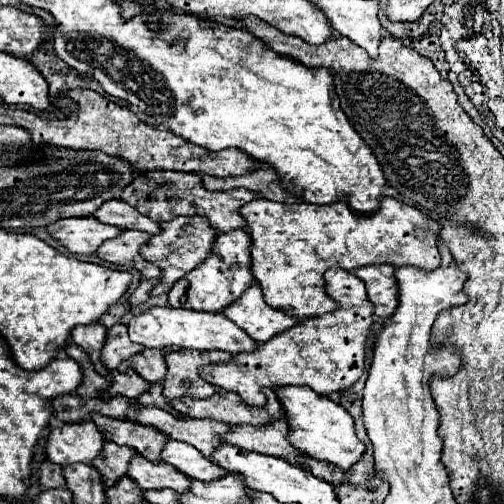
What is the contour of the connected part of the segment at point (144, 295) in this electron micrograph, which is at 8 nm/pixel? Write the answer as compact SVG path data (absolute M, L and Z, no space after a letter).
M142 279L142 283L138 285L138 289L130 295L130 305L132 307L138 307L140 303L148 301L150 299L150 291L154 289L154 281L148 281L148 279Z

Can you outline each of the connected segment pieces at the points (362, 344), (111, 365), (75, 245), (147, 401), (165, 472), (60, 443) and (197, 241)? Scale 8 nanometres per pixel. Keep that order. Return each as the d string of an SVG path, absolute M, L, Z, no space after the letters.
M330 269L326 273L326 293L338 301L338 309L332 313L306 319L292 329L272 337L272 341L260 343L254 353L240 353L228 365L204 365L200 375L204 381L234 391L246 405L264 407L264 387L286 385L310 385L318 395L342 393L354 385L364 373L366 341L374 325L374 305L368 299L364 281L354 273L342 269Z
M116 323L108 331L108 339L106 339L106 345L102 349L102 361L104 361L104 365L108 365L108 369L116 369L122 361L134 357L142 349L144 349L142 345L130 341L128 327L122 323Z
M70 217L48 225L54 239L60 239L70 253L92 255L106 239L118 237L122 233L116 225L106 225L96 217Z
M162 383L150 385L150 389L148 389L144 395L138 397L138 403L144 405L144 407L152 407L152 405L154 405L154 407L160 407L160 409L164 409L164 411L172 411L170 403L168 403L166 397L162 395Z
M142 455L132 457L128 477L132 477L142 489L174 489L176 493L186 493L192 485L192 479L176 467L168 463L150 463Z
M94 421L78 425L64 425L52 429L46 443L46 455L52 463L62 467L72 463L92 463L104 447L104 435Z
M200 215L176 217L176 219L168 221L168 223L162 223L162 233L154 235L148 241L148 245L142 247L142 255L150 263L164 269L164 275L162 275L164 283L174 285L186 273L190 273L200 263L204 263L206 257L210 257L214 241L216 241L216 231L214 231L214 227L210 225L210 221L206 217L200 217Z

